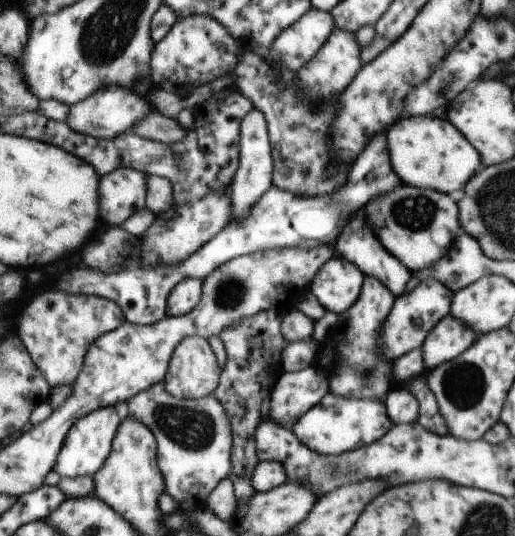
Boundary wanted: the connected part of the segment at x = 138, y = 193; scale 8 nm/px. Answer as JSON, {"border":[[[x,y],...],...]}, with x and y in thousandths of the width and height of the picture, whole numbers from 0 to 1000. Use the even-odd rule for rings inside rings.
{"border":[[[229,313],[198,332],[194,377],[198,407],[210,418],[237,418],[260,396],[280,388],[283,373],[282,321]]]}

